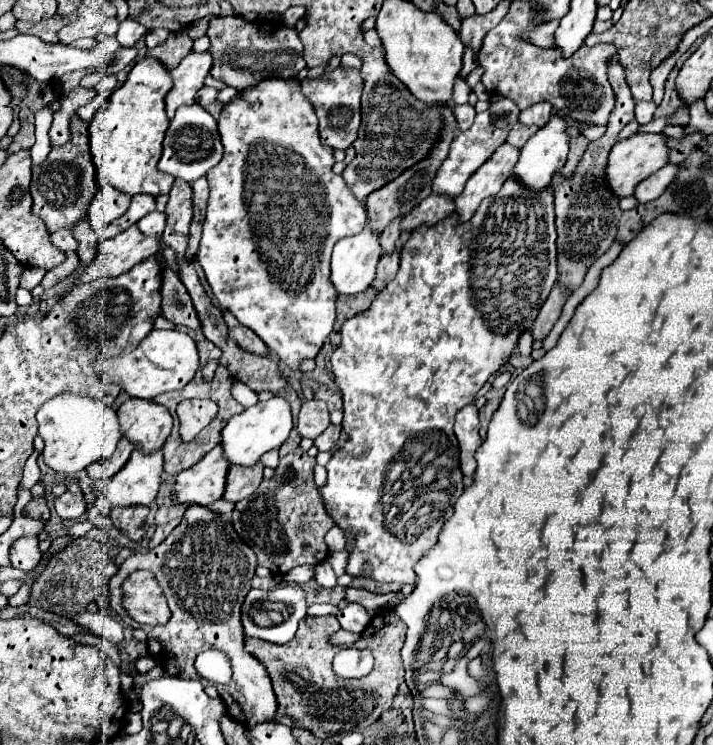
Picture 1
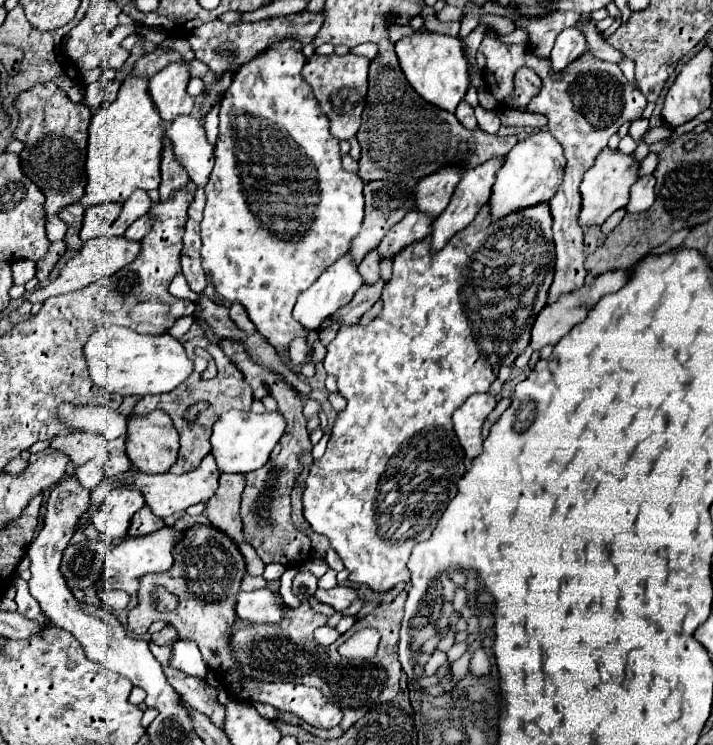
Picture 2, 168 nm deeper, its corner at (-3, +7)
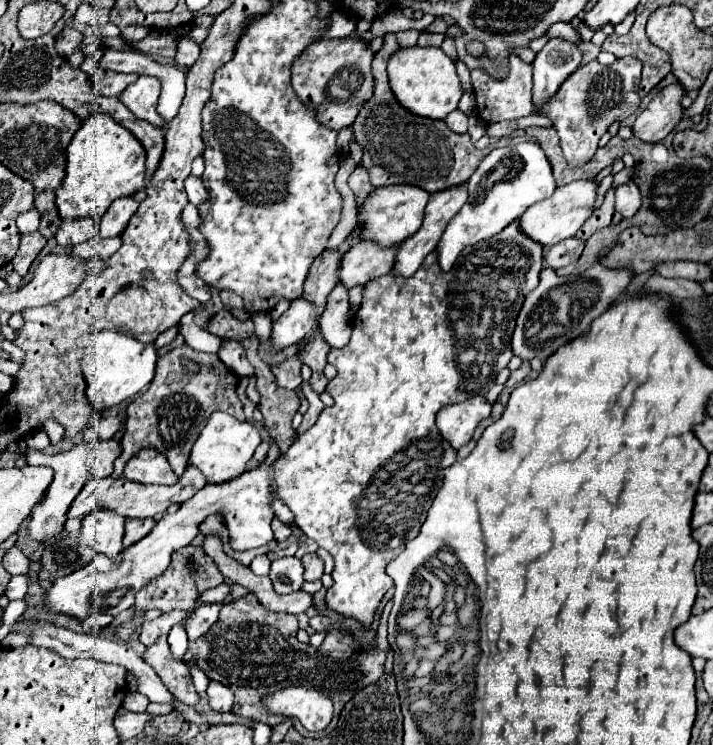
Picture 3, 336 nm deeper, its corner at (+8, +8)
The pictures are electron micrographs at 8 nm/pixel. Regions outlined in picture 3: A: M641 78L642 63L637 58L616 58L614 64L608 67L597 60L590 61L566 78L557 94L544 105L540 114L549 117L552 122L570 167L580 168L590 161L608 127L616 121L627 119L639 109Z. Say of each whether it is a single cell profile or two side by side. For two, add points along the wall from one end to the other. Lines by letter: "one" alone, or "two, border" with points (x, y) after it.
A: one

